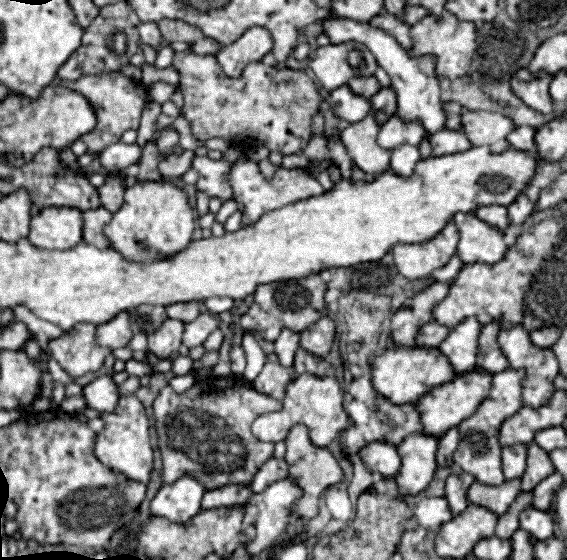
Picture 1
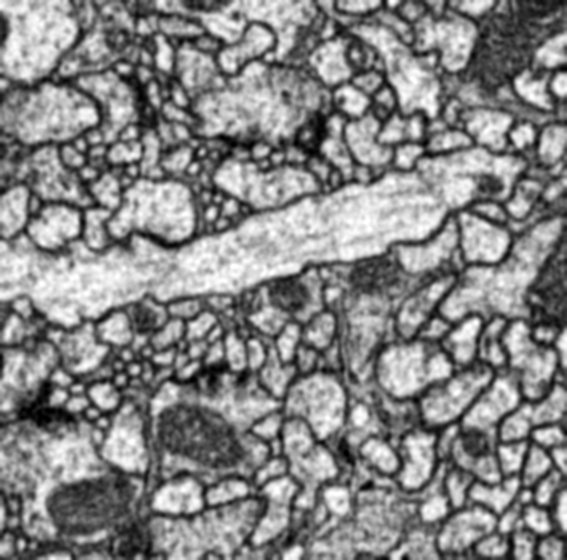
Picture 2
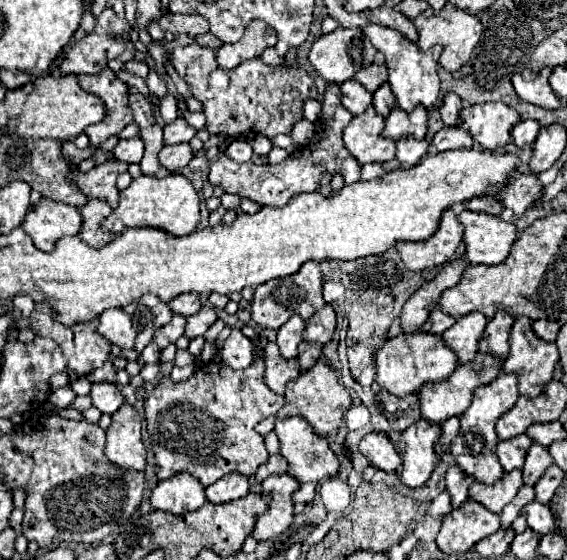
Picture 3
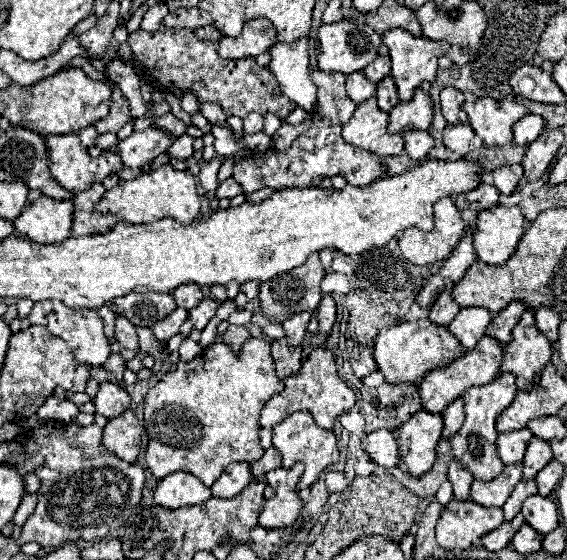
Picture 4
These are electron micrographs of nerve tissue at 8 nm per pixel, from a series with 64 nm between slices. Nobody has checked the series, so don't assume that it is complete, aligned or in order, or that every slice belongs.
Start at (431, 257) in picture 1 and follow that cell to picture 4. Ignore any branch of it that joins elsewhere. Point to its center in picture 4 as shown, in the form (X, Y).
(421, 248)

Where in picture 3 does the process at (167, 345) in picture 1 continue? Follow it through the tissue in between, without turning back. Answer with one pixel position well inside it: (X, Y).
(165, 335)

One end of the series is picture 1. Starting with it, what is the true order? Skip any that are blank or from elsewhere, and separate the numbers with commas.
1, 2, 3, 4

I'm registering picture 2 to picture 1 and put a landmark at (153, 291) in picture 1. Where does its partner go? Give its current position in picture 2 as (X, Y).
(153, 291)

